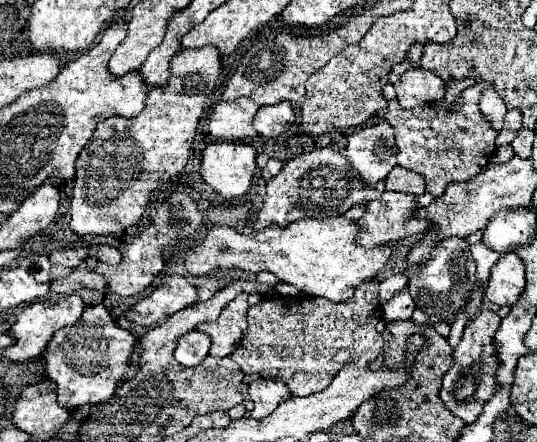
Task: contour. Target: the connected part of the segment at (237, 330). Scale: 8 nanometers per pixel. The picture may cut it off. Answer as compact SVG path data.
M239 293L231 303L227 303L213 323L201 323L197 329L211 337L211 351L213 357L227 357L241 339L247 335L247 293Z

